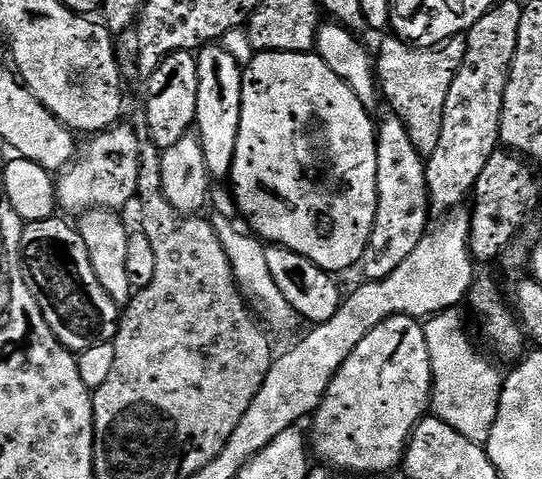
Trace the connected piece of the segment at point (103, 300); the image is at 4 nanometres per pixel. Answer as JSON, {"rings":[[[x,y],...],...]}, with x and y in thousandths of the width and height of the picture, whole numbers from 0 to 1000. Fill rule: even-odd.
{"rings":[[[111,457],[46,466],[37,507],[37,555],[44,564],[48,597],[55,614],[63,614],[77,647],[77,664],[85,664],[96,695],[127,735],[146,739],[166,722],[197,718],[214,708],[214,681],[223,645],[203,622],[203,614],[188,605],[188,589],[173,580],[173,555],[166,555],[166,530],[159,530],[159,505],[151,505],[151,497],[131,466],[124,468]]]}

